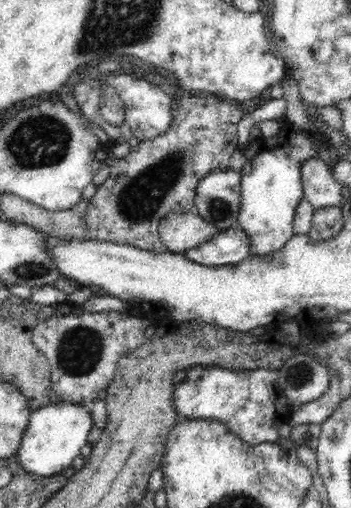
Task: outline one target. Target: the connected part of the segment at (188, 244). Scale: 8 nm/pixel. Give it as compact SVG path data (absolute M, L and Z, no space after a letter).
M169 213L159 222L160 240L173 253L182 253L215 237L219 230L198 213Z

